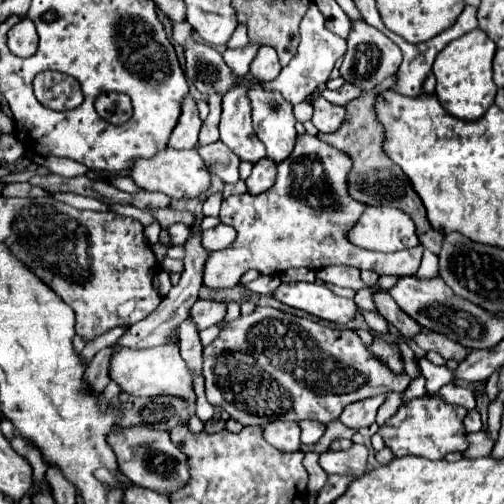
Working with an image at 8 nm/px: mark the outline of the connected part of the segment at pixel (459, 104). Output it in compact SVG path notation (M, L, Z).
M476 28L450 42L436 56L434 62L434 74L438 80L436 96L450 114L462 120L478 120L494 104L494 96L496 96L496 84L492 80L494 52L496 52L496 44L486 36L484 30Z

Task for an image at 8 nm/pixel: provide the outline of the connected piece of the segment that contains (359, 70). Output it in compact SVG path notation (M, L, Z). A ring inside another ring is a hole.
M362 20L352 22L352 32L348 36L348 52L340 66L340 74L346 82L352 82L352 84L360 86L362 90L372 90L386 76L396 74L400 68L400 62L402 62L402 52L396 44L390 42L390 38L386 38L380 30L376 30L374 26L366 24Z

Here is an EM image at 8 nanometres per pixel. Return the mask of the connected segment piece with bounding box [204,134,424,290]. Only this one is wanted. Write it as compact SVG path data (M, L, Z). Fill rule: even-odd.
M300 134L292 154L278 164L278 178L270 190L256 196L246 192L224 198L220 220L230 224L238 232L238 238L232 246L210 254L204 270L204 286L214 290L232 288L252 268L260 274L282 274L288 268L304 266L320 270L330 264L344 264L358 270L374 270L376 274L416 274L424 252L422 246L396 254L380 254L348 242L348 226L364 212L364 204L350 198L346 188L350 164L348 154L342 150L320 142L316 136Z

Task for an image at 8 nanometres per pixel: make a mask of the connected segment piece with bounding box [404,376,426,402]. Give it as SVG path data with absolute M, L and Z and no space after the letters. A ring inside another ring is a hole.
M422 376L418 378L418 380L414 380L410 386L408 386L408 390L406 390L406 394L404 394L404 402L408 402L410 398L416 398L416 396L422 396L426 390L424 390L424 380L422 380Z

